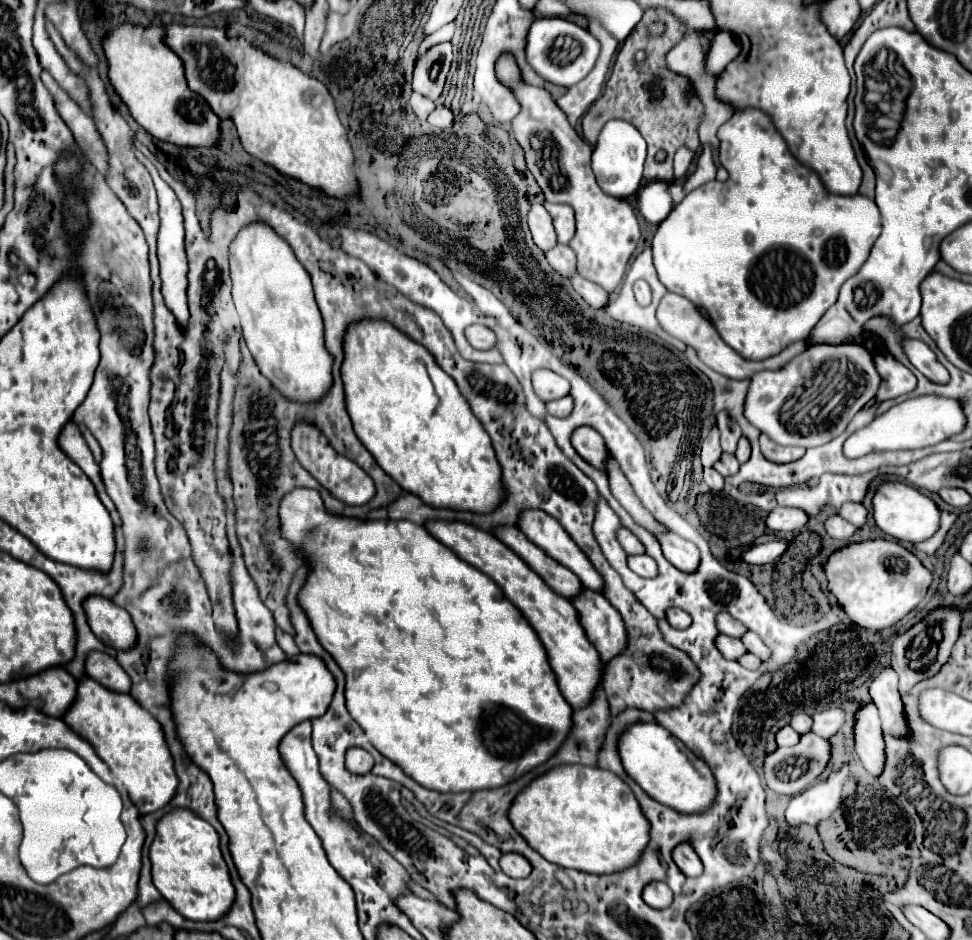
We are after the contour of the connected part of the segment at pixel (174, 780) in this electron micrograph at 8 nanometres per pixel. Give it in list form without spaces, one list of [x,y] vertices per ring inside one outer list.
[[[86,676],[80,680],[80,700],[76,700],[72,712],[64,716],[64,722],[94,746],[96,754],[108,764],[110,772],[124,784],[142,816],[164,808],[174,798],[180,780],[176,776],[160,722],[136,704],[132,696],[108,692],[104,686],[96,684],[96,680]]]

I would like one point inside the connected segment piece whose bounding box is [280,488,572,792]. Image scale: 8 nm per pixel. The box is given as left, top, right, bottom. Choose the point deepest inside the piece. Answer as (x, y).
(448, 680)

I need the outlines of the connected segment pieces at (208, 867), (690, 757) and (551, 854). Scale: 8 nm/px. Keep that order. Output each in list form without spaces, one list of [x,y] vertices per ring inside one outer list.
[[[178,808],[158,822],[158,832],[150,846],[150,860],[154,886],[184,918],[194,922],[216,922],[230,912],[236,890],[220,852],[220,836],[212,824],[200,820],[194,812]]]
[[[634,724],[626,728],[618,750],[630,778],[634,778],[656,802],[680,814],[700,814],[714,804],[718,788],[708,764],[694,756],[694,752],[690,752],[684,742],[680,742],[660,724]]]
[[[582,764],[558,766],[552,772],[546,772],[544,776],[532,780],[530,786],[526,786],[516,796],[510,818],[514,828],[526,838],[526,842],[548,862],[586,874],[622,872],[640,860],[650,842],[650,822],[644,816],[630,786],[608,770],[588,768]]]

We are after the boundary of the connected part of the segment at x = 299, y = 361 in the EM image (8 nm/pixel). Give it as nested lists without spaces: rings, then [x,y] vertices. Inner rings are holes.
[[[262,222],[248,224],[242,228],[230,248],[230,270],[232,270],[232,296],[242,324],[242,336],[246,346],[256,360],[260,372],[272,382],[272,386],[288,400],[298,404],[318,404],[332,388],[332,366],[334,356],[324,344],[324,322],[314,300],[310,276],[304,266],[296,260],[292,248]]]

